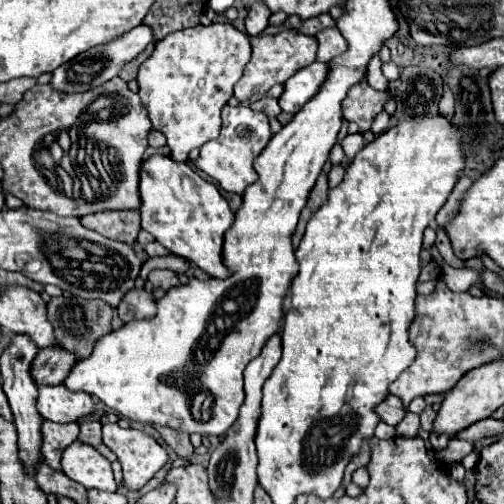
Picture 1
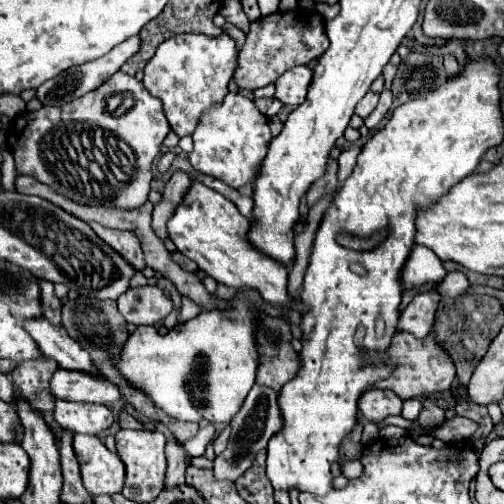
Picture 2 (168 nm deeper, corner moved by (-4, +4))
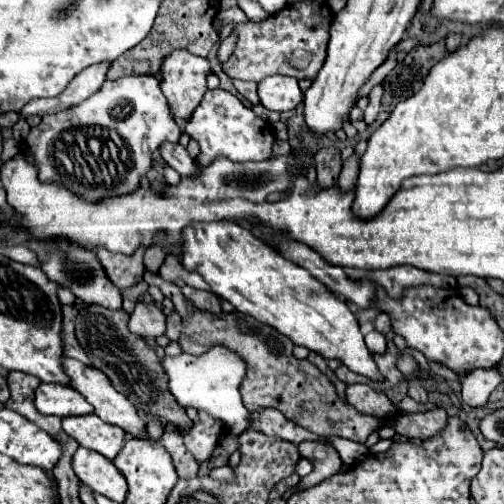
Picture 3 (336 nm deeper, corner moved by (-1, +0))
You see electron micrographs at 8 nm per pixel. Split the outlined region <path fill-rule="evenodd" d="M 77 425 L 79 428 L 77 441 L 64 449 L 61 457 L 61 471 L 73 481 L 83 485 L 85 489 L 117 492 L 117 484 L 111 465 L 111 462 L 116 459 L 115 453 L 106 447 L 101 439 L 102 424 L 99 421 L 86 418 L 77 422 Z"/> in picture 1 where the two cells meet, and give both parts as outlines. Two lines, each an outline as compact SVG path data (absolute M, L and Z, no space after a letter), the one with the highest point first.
M86 418L85 420L77 422L77 425L79 428L79 435L77 440L80 440L81 443L92 445L92 447L104 455L108 461L115 461L115 453L106 447L101 439L102 424L99 421Z
M80 440L64 449L61 471L85 489L117 492L111 462L92 445L81 443Z

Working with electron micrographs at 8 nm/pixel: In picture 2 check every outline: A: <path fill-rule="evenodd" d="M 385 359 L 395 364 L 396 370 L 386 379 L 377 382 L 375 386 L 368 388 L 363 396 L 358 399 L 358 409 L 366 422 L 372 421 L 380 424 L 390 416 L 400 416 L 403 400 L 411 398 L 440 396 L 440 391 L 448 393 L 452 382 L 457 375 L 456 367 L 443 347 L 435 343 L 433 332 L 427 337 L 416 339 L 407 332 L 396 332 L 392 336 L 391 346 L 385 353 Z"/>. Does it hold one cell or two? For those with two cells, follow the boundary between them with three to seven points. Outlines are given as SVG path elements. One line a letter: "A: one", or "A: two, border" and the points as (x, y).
A: two, border (374, 386), (392, 390), (402, 400)

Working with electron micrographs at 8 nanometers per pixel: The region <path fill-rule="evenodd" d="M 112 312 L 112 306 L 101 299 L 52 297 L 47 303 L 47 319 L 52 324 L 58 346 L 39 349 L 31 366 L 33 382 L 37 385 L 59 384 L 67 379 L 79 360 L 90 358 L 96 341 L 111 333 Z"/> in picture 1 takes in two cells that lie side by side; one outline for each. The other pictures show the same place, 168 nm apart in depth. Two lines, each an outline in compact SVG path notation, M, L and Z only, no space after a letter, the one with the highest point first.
M55 296L47 303L47 319L52 324L58 346L73 351L78 360L90 358L96 341L111 333L112 312L112 306L101 299Z
M63 347L39 349L31 366L33 382L37 385L62 383L78 361L73 351Z

